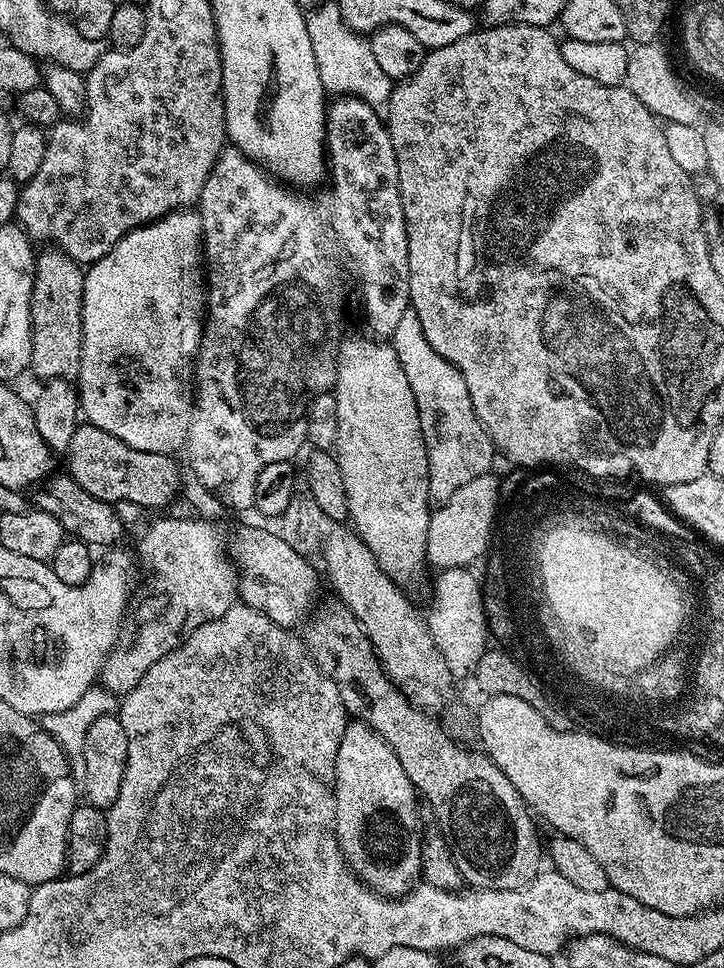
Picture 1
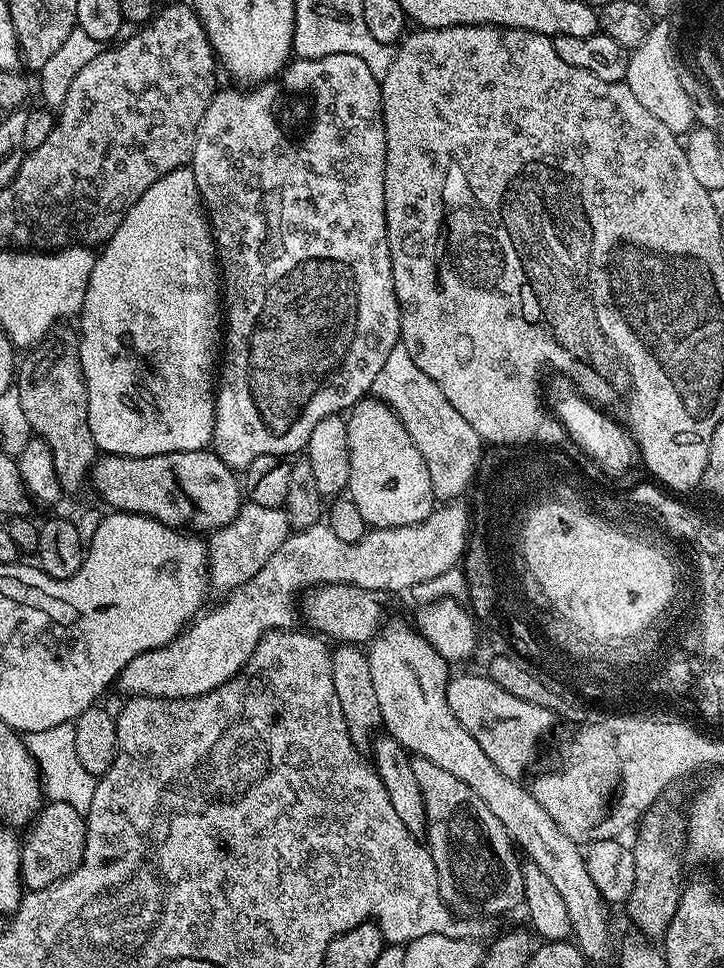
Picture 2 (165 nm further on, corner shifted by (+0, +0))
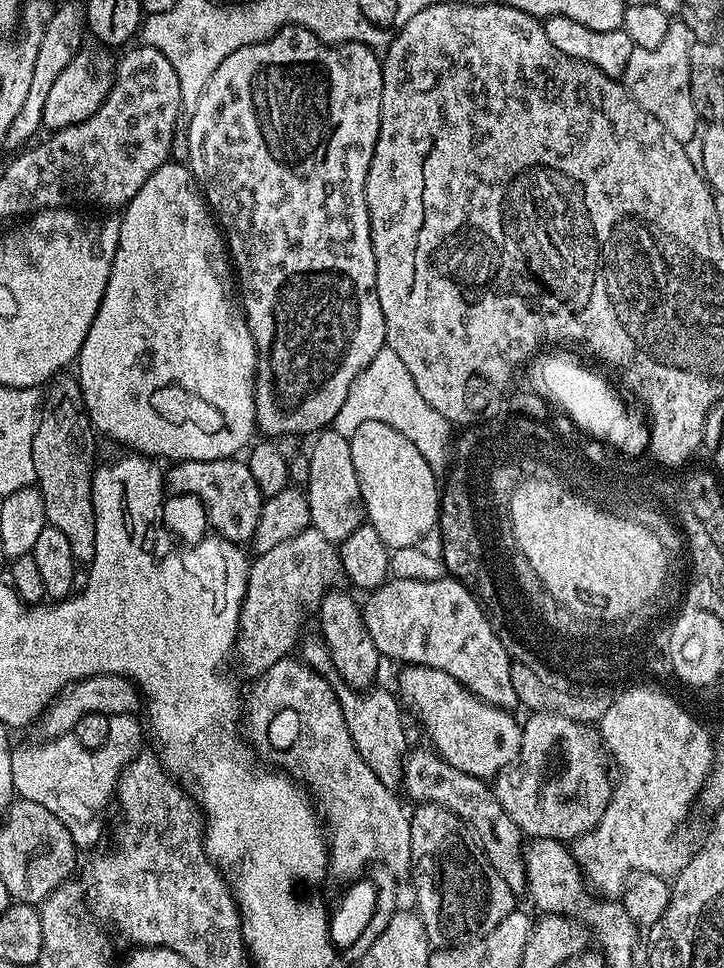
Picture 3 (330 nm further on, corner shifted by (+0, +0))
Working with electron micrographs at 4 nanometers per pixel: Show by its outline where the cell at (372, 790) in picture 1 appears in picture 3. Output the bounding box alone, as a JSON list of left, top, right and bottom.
[318,590,382,690]

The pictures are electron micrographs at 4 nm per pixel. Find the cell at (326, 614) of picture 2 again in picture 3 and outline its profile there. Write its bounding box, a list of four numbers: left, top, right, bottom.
[362,578,517,710]

